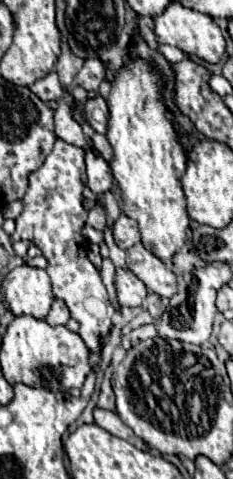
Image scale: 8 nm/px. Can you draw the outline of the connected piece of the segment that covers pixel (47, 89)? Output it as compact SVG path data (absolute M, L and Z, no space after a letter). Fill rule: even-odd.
M52 71L52 73L48 73L44 79L36 81L30 89L32 89L32 93L34 93L34 95L38 95L44 103L48 103L48 101L54 101L54 99L62 97L62 85L60 85L58 75L56 75L54 71Z

